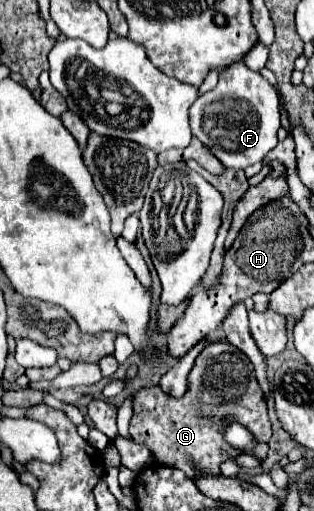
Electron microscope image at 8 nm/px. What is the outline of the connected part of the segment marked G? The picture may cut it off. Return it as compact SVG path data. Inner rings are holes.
M227 341L209 343L199 353L193 369L189 371L187 391L181 399L163 393L159 385L143 387L135 393L133 409L135 413L129 427L133 441L149 447L151 455L159 463L181 469L189 479L195 479L197 475L221 475L219 465L241 455L239 449L231 449L231 445L223 441L219 425L215 425L215 421L207 421L207 417L239 421L251 431L255 441L267 443L271 439L267 403L263 389L259 389L253 365L247 361L247 355L239 353L239 349ZM199 413L203 413L203 417L199 417Z

